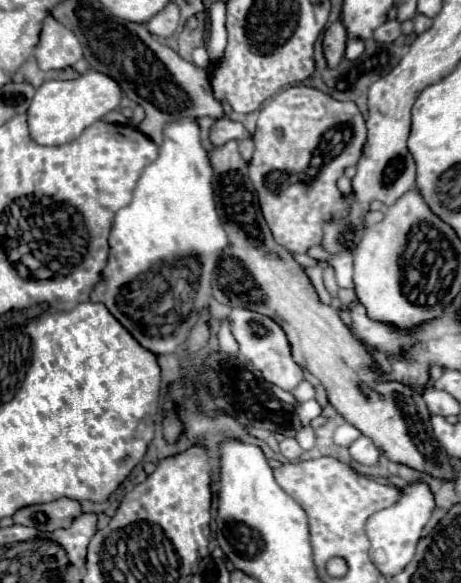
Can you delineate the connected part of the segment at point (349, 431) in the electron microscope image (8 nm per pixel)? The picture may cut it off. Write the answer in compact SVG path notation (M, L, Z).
M343 424L343 426L339 428L339 432L335 432L333 440L335 440L339 446L351 446L351 442L355 442L359 436L361 436L361 434L357 432L355 426L351 426L351 424Z

